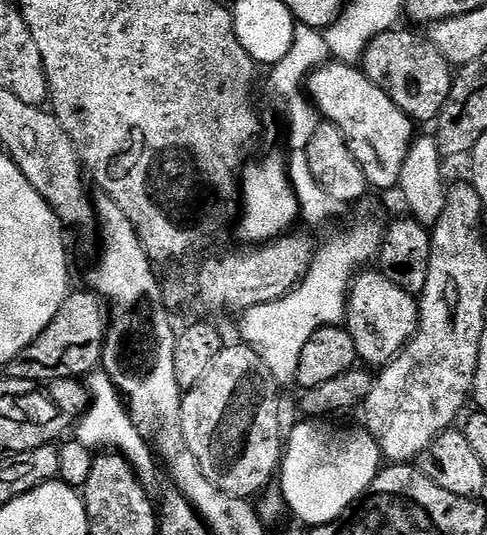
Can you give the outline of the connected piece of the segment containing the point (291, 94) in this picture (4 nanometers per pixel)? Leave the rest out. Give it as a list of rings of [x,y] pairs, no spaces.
[[[305,24],[295,28],[294,41],[284,58],[271,67],[270,86],[272,98],[276,102],[277,110],[285,117],[288,144],[294,150],[307,151],[309,142],[313,138],[318,126],[322,123],[320,112],[317,111],[311,99],[304,95],[304,83],[316,69],[329,61],[329,47],[323,33]]]

